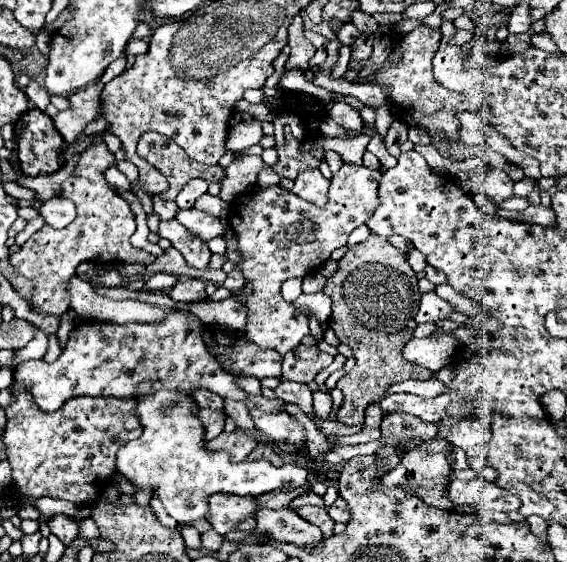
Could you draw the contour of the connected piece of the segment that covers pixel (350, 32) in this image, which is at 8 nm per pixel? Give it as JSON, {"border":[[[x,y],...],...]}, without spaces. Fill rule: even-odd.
{"border":[[[353,23],[343,25],[343,27],[339,29],[339,33],[337,33],[337,39],[339,39],[341,43],[345,43],[345,45],[353,45],[357,37],[359,37],[359,31],[357,31],[357,27],[355,27]]]}

